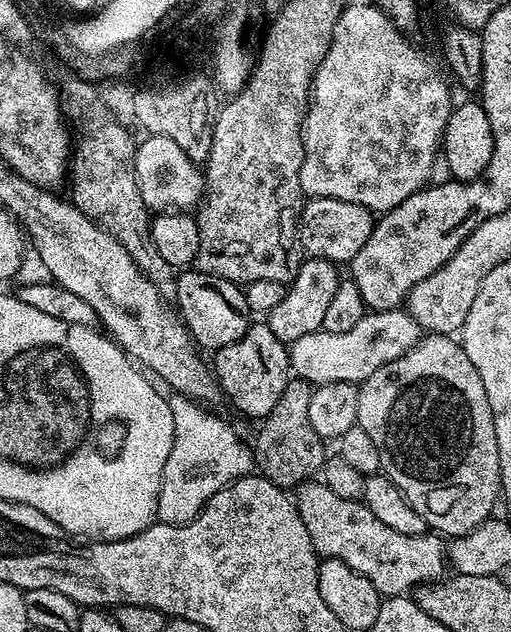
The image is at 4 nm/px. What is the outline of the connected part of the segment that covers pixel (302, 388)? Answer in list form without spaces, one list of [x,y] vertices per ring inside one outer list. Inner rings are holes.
[[[292,378],[284,387],[279,404],[262,420],[256,441],[253,441],[254,462],[258,472],[277,487],[293,489],[305,478],[305,408],[310,405],[312,384]]]

